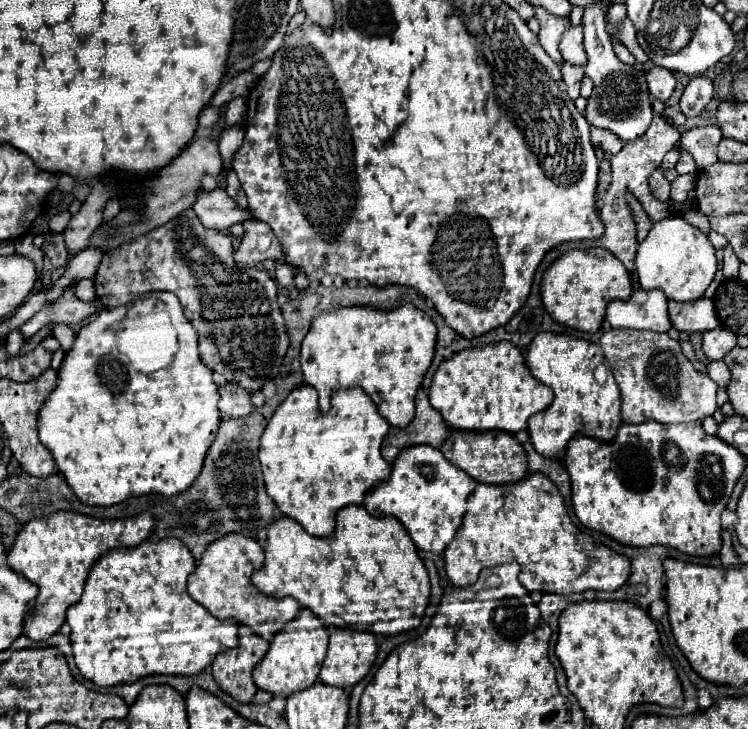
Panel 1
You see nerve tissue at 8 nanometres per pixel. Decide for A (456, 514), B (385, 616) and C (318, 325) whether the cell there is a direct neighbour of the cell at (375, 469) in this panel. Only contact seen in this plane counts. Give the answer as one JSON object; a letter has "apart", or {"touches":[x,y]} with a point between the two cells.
{"A":{"touches":[377,483]},"B":{"touches":[334,521]},"C":{"touches":[372,401]}}

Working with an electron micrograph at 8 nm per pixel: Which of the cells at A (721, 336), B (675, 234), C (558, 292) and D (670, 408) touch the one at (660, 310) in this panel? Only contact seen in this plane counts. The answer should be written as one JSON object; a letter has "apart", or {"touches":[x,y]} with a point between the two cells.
{"A":"apart","B":{"touches":[657,289]},"C":{"touches":[615,299]},"D":{"touches":[639,329]}}

